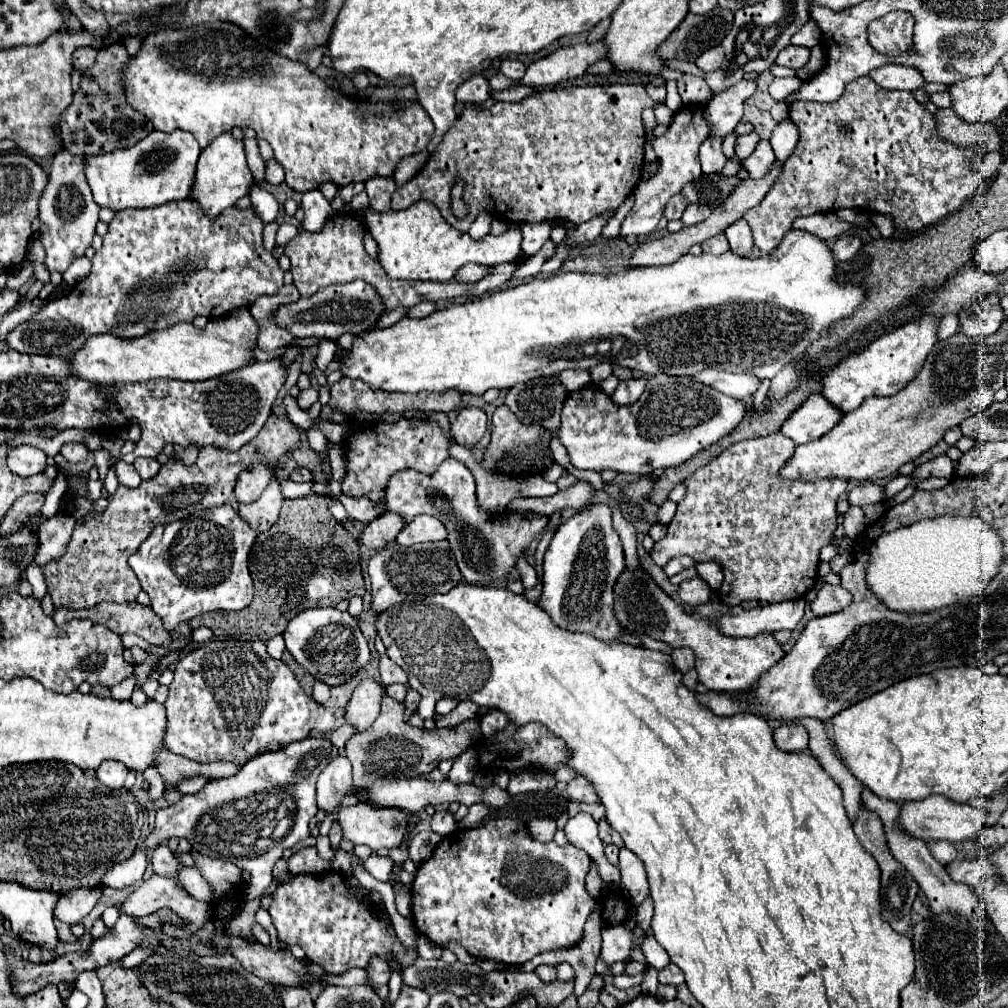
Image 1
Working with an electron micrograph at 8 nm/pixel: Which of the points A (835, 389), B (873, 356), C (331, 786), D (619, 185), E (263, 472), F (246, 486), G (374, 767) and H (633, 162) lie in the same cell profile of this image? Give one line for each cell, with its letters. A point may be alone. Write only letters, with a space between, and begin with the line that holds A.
A B
C
D H
E F
G

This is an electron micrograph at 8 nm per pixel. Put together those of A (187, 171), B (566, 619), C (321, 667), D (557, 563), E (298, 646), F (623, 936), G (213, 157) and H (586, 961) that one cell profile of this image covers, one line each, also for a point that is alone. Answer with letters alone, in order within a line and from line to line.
A
B D
C E
F
G
H

